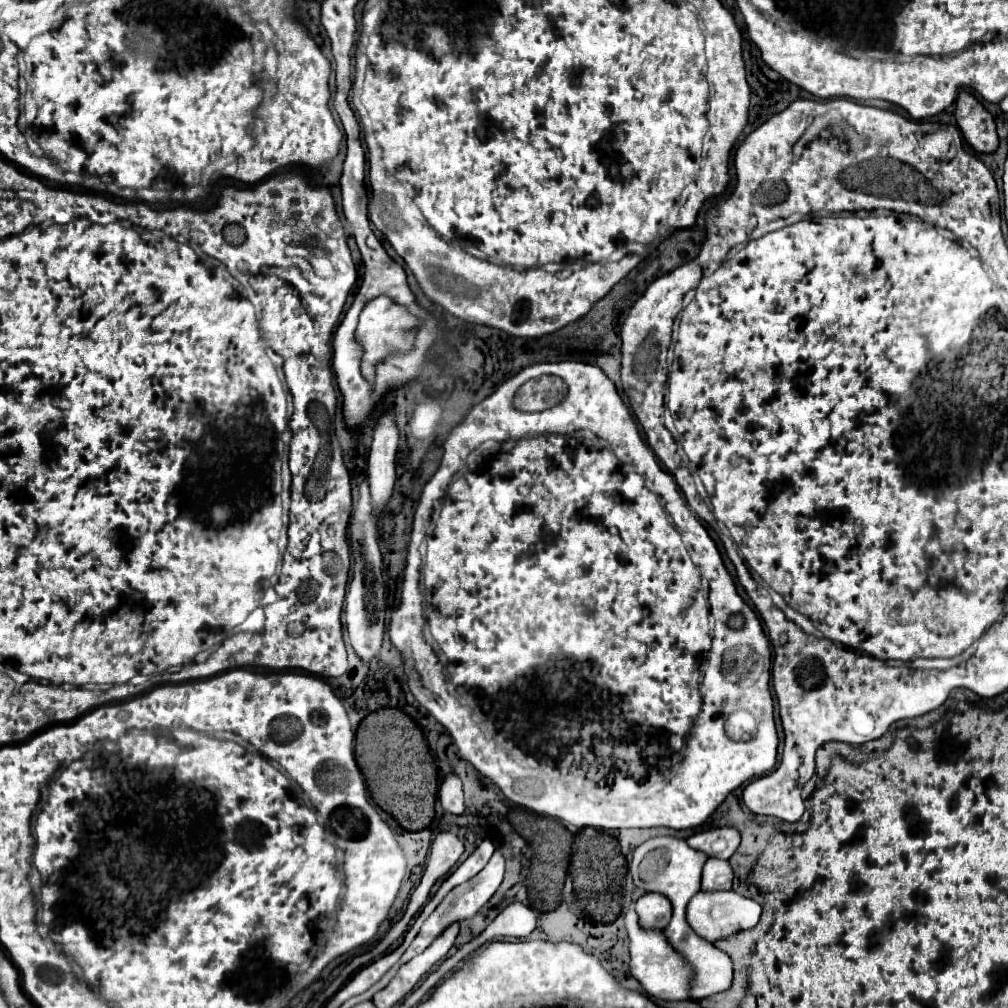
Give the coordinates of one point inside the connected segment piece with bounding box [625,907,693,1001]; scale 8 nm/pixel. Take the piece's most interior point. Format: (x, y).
(663, 973)

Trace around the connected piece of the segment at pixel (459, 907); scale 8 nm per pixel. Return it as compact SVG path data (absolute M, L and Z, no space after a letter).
M495 851L493 857L489 859L489 863L481 869L481 873L477 873L477 875L475 875L473 879L469 879L467 883L455 887L455 889L441 901L441 905L439 905L439 907L431 913L431 917L423 923L423 927L421 927L419 935L415 937L415 941L411 943L411 947L405 951L405 955L403 955L405 959L403 959L403 961L407 961L407 957L413 959L415 955L423 953L423 949L427 949L427 945L431 945L431 941L433 941L435 937L439 937L439 933L443 933L443 929L447 929L449 925L461 923L461 921L469 921L471 917L475 917L475 915L481 911L481 907L493 897L495 889L499 889L499 885L501 885L501 881L503 881L503 873L505 873L505 859L503 859L503 855L501 855L499 851Z

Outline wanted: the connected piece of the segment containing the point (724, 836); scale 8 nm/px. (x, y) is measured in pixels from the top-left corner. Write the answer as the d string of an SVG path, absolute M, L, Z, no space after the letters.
M719 827L703 833L695 833L687 839L689 847L705 853L707 857L729 859L739 847L739 831L733 827Z

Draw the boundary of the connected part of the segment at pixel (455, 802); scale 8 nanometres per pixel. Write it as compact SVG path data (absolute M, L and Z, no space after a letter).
M447 775L443 783L439 785L439 801L445 811L453 815L463 815L465 813L465 803L463 803L463 787L461 779L457 775Z

